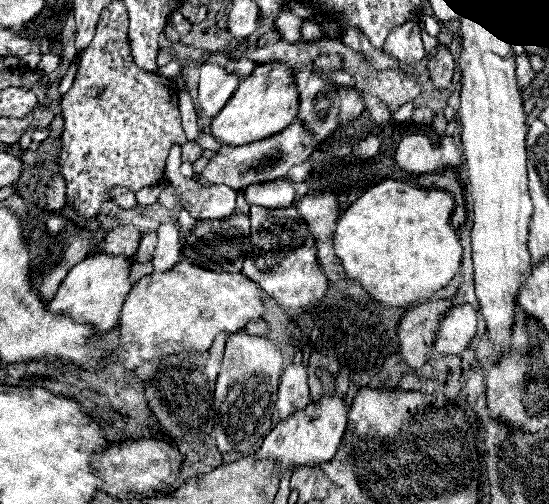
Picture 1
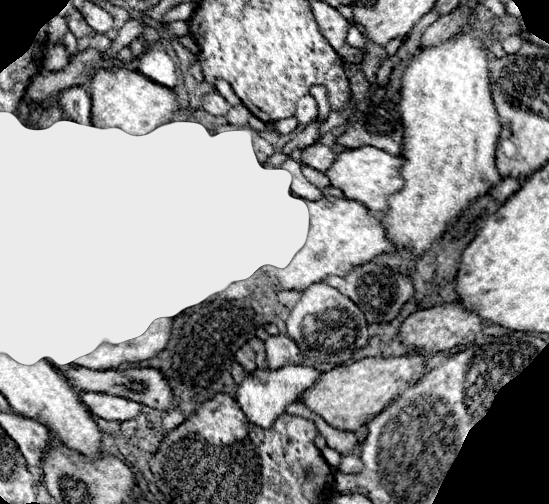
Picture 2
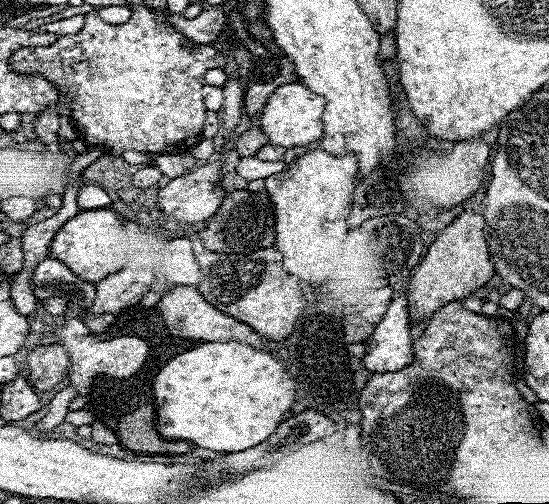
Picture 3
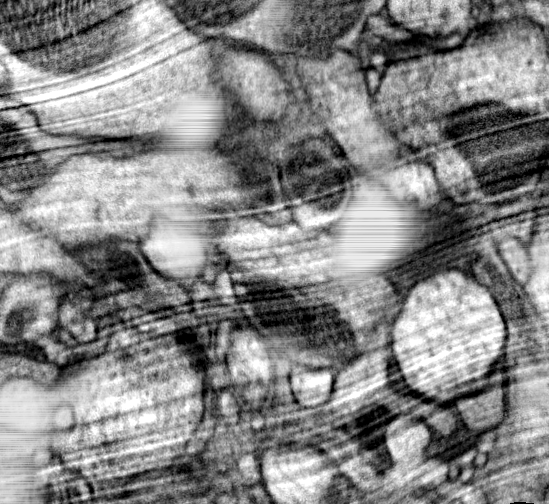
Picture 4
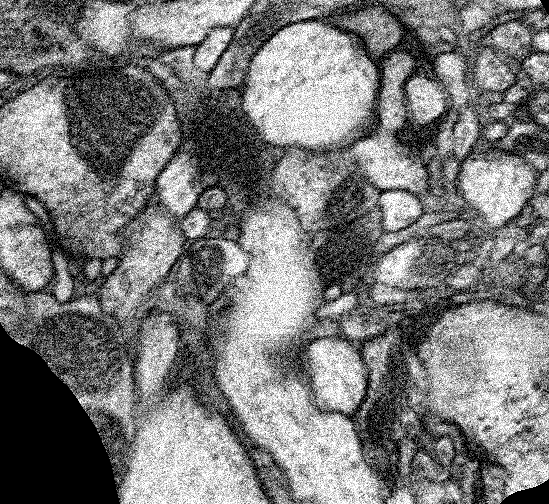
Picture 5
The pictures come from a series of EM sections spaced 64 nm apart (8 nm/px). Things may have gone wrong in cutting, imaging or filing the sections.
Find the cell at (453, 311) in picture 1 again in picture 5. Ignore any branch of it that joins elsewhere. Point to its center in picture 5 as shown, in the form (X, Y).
(206, 54)

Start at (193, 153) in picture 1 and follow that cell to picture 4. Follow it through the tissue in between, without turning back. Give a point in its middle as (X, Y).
(230, 413)

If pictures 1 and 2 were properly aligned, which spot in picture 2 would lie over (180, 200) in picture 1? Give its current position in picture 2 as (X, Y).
(260, 147)

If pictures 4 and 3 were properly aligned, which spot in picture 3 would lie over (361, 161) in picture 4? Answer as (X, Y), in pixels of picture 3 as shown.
(404, 297)

